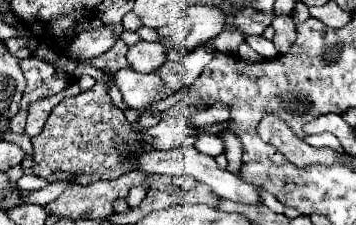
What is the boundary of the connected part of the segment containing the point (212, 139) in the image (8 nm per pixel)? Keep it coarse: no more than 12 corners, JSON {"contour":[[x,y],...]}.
{"contour":[[217,132],[199,136],[195,148],[219,156],[225,142]]}

